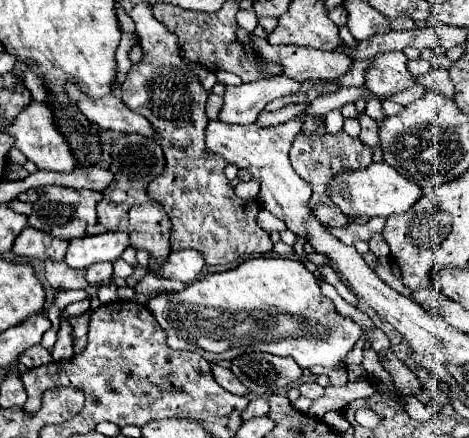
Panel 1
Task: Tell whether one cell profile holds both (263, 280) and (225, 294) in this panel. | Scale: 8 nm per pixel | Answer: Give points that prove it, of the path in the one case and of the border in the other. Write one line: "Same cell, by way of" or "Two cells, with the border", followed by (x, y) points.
Same cell, by way of (244, 285)

